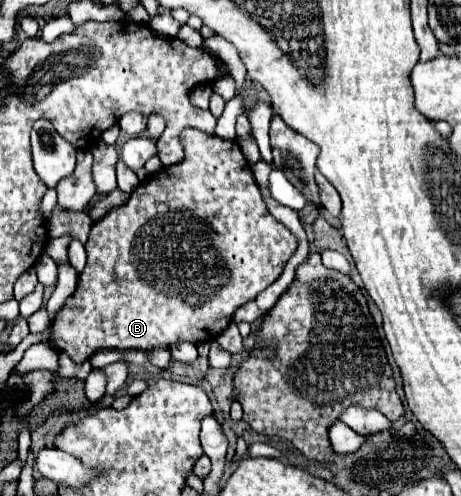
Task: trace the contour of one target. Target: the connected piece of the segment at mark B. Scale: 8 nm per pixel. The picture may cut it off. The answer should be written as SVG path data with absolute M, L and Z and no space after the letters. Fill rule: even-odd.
M185 129L181 133L181 143L185 147L185 159L181 163L171 165L167 169L161 169L151 179L143 181L143 185L139 185L131 193L131 197L129 197L129 201L125 205L111 209L105 217L95 221L93 227L91 227L89 239L85 243L87 265L85 265L85 269L79 275L77 289L65 301L65 305L59 309L55 319L51 321L53 345L59 351L67 353L79 365L89 361L89 357L95 355L99 349L119 349L119 351L141 349L141 351L151 351L155 347L171 347L177 341L203 343L203 341L215 339L229 325L229 321L231 321L231 317L233 317L237 307L241 307L247 301L255 299L257 293L261 293L273 281L277 281L277 277L283 273L285 263L289 261L289 257L297 249L297 237L267 211L267 207L263 203L263 197L259 193L259 187L257 187L257 183L253 179L253 173L251 173L251 169L247 169L249 163L243 157L241 147L235 141L225 141L221 137L207 135L207 133L199 131L199 129Z

